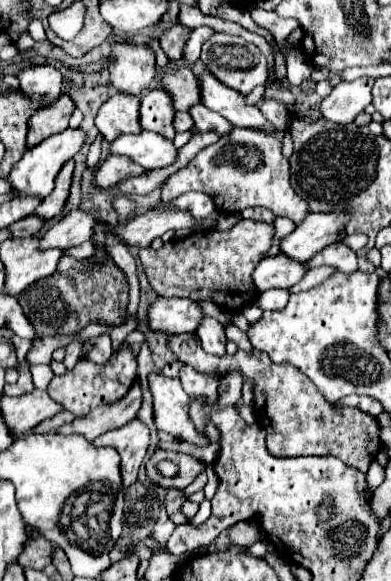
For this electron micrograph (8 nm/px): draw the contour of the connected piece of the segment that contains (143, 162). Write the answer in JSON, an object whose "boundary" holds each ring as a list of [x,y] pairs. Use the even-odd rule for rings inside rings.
{"boundary":[[[146,130],[140,134],[118,136],[110,144],[110,152],[124,154],[146,170],[170,166],[178,158],[178,150],[170,140],[166,140],[164,136],[158,136],[156,132],[146,132]]]}

